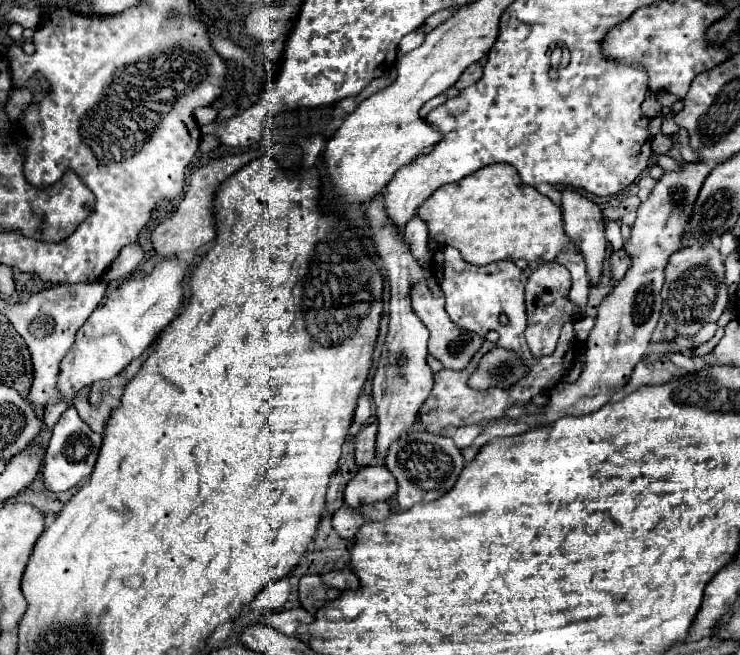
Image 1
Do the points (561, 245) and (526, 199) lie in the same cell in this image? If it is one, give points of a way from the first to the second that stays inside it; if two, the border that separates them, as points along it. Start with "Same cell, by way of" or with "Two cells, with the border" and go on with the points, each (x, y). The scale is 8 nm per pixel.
Same cell, by way of (549, 237)

